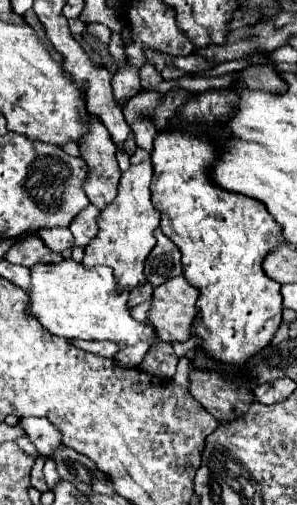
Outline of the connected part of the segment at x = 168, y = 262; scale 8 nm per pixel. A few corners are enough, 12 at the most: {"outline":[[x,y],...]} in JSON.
{"outline":[[160,228],[146,258],[146,280],[156,288],[180,276],[180,250]]}

